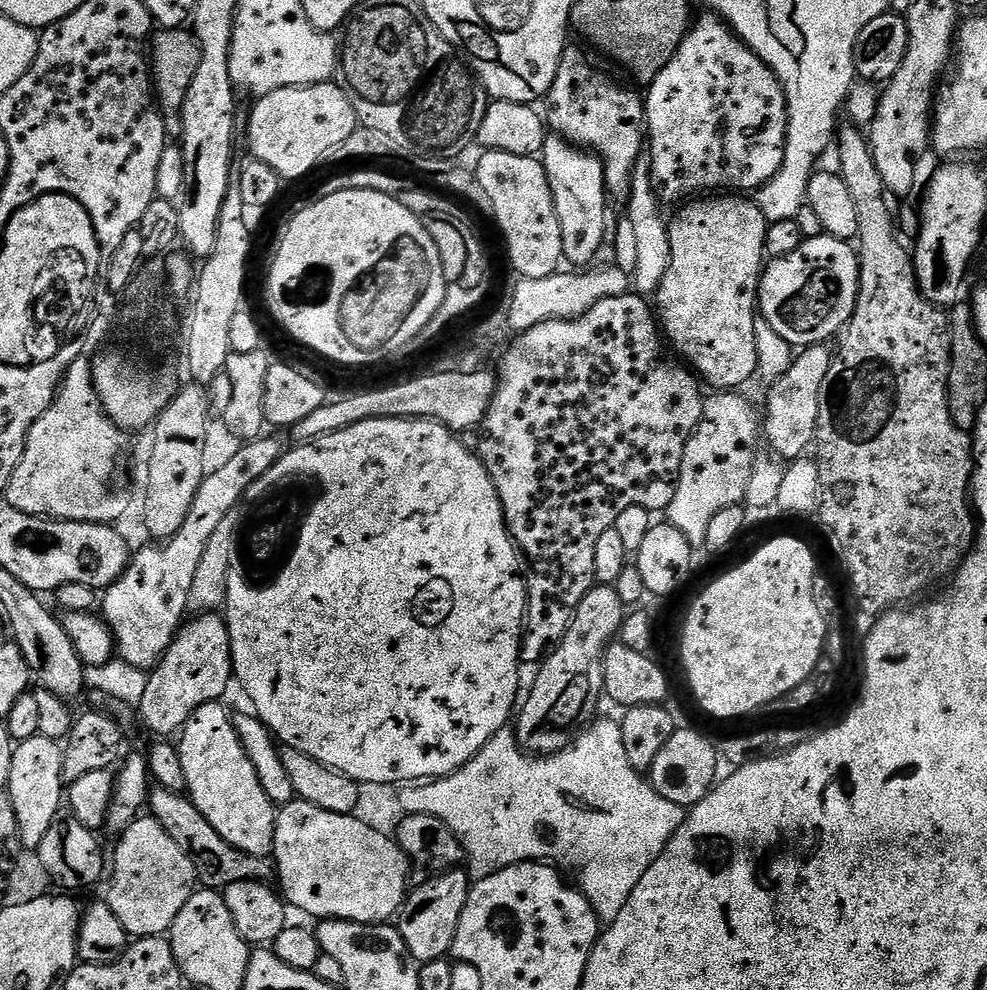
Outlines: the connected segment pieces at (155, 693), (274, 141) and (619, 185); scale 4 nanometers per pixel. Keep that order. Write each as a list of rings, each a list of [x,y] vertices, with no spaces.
[[[220,614],[197,615],[181,627],[159,664],[151,669],[146,694],[138,706],[139,719],[140,716],[144,719],[145,726],[156,738],[171,737],[168,736],[171,732],[176,734],[183,729],[198,706],[217,703],[233,680],[227,619]]]
[[[336,82],[274,90],[255,103],[248,120],[251,155],[266,162],[285,181],[302,179],[327,152],[343,149],[344,143],[358,132],[354,106]]]
[[[565,47],[558,74],[554,78],[554,86],[550,86],[546,97],[548,112],[546,111],[546,124],[553,133],[559,134],[563,140],[575,144],[597,156],[604,164],[604,182],[607,191],[613,197],[627,197],[632,191],[632,172],[642,160],[642,147],[645,145],[645,133],[642,129],[646,124],[646,104],[636,92],[623,88],[612,76],[607,76],[600,68],[595,68],[588,61],[588,56],[580,48]]]

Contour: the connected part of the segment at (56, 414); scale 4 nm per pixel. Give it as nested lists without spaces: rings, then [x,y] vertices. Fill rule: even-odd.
[[[73,359],[55,402],[50,410],[46,410],[46,414],[42,414],[42,418],[38,418],[38,422],[34,422],[30,430],[28,441],[24,444],[22,462],[18,462],[18,470],[14,470],[14,478],[10,478],[6,493],[10,506],[31,516],[47,516],[49,520],[115,525],[116,520],[125,513],[129,497],[127,491],[119,492],[116,489],[116,471],[124,456],[124,436],[125,429],[110,419],[96,393],[91,363],[87,359]]]

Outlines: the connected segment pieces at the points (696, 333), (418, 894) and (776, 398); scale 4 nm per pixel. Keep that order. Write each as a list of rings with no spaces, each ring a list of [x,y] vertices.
[[[720,194],[715,198],[696,198],[691,202],[685,203],[677,212],[680,213],[678,213],[673,220],[671,217],[670,223],[668,224],[668,233],[670,234],[670,266],[662,278],[659,290],[654,293],[654,308],[658,313],[658,323],[662,329],[663,335],[666,337],[667,343],[671,345],[671,347],[675,349],[693,369],[695,369],[699,379],[703,381],[707,387],[709,384],[712,390],[743,389],[743,384],[746,383],[752,375],[754,377],[757,375],[760,366],[758,362],[758,346],[754,346],[754,322],[758,319],[760,277],[766,267],[764,243],[766,242],[766,234],[768,233],[770,221],[764,217],[762,210],[756,203],[740,194]]]
[[[453,870],[427,880],[425,884],[417,884],[409,891],[398,913],[398,927],[409,954],[421,965],[443,960],[451,953],[462,910],[466,910],[469,887],[467,871]]]
[[[827,343],[810,344],[804,352],[793,359],[790,370],[771,383],[768,392],[768,409],[762,412],[762,436],[777,452],[781,461],[795,462],[805,455],[804,452],[813,447],[818,426],[818,398],[822,394],[822,382],[826,382],[826,374],[830,374],[830,366],[834,355]]]

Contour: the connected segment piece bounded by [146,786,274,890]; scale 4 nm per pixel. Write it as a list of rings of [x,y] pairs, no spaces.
[[[156,786],[149,791],[147,811],[151,819],[159,822],[162,827],[176,842],[186,850],[186,854],[194,862],[197,881],[205,889],[223,890],[234,886],[234,882],[246,882],[247,880],[271,881],[274,876],[274,868],[265,857],[246,854],[246,850],[238,850],[202,818],[198,806],[194,806],[191,798],[184,792],[175,792]]]

